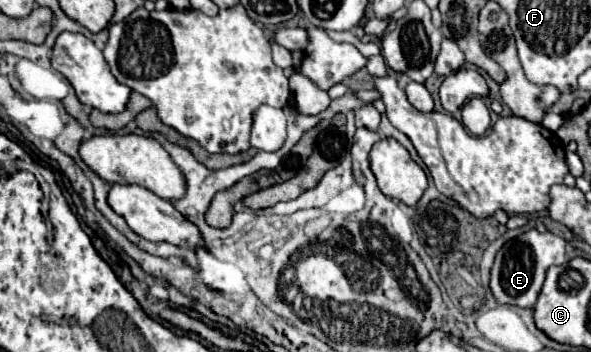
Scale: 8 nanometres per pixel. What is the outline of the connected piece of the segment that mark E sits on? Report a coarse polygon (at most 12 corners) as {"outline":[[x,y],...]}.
{"outline":[[521,233],[491,269],[497,303],[533,307],[547,269],[567,263],[567,241]]}

